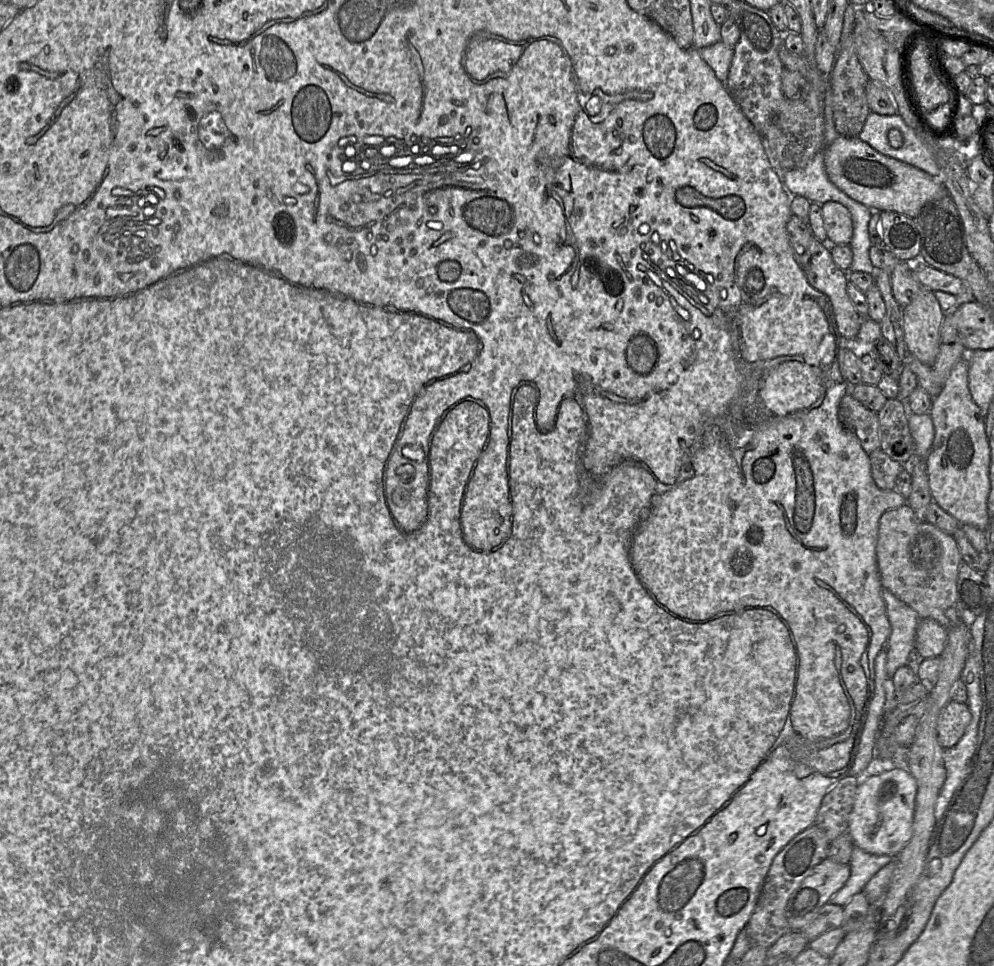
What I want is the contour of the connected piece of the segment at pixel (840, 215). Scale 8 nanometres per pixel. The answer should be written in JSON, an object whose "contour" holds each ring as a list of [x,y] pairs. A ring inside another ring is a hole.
{"contour":[[[828,201],[821,205],[824,228],[827,240],[823,244],[832,243],[829,246],[849,245],[853,236],[853,223],[849,210],[839,202]]]}

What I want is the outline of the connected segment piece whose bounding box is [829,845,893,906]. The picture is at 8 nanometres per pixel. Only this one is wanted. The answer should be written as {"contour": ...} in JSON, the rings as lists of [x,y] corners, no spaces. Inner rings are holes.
{"contour":[[[853,845],[849,863],[850,876],[845,885],[831,897],[829,903],[845,906],[892,859],[893,857],[887,855],[870,854]]]}

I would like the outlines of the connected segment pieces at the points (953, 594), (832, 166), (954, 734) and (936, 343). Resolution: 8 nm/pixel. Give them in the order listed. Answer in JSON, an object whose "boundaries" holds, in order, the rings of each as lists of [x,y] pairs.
{"boundaries":[[[[907,503],[901,507],[885,511],[881,515],[876,555],[883,589],[889,590],[914,609],[920,619],[933,619],[947,630],[971,620],[958,596],[957,577],[963,561],[954,536],[945,533],[928,521],[918,520]]],[[[839,136],[820,151],[824,151],[830,181],[850,198],[871,209],[897,212],[915,219],[926,205],[948,195],[939,178],[877,152],[858,137]]],[[[949,701],[940,712],[937,721],[937,737],[944,748],[955,746],[962,738],[971,721],[967,703]]],[[[925,287],[903,308],[903,330],[908,351],[931,368],[939,353],[944,316],[934,292]]]]}

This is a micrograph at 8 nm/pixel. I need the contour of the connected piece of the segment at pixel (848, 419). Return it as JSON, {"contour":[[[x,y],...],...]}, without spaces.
{"contour":[[[849,391],[840,401],[838,417],[844,427],[857,435],[868,455],[881,448],[878,412],[865,407]]]}

